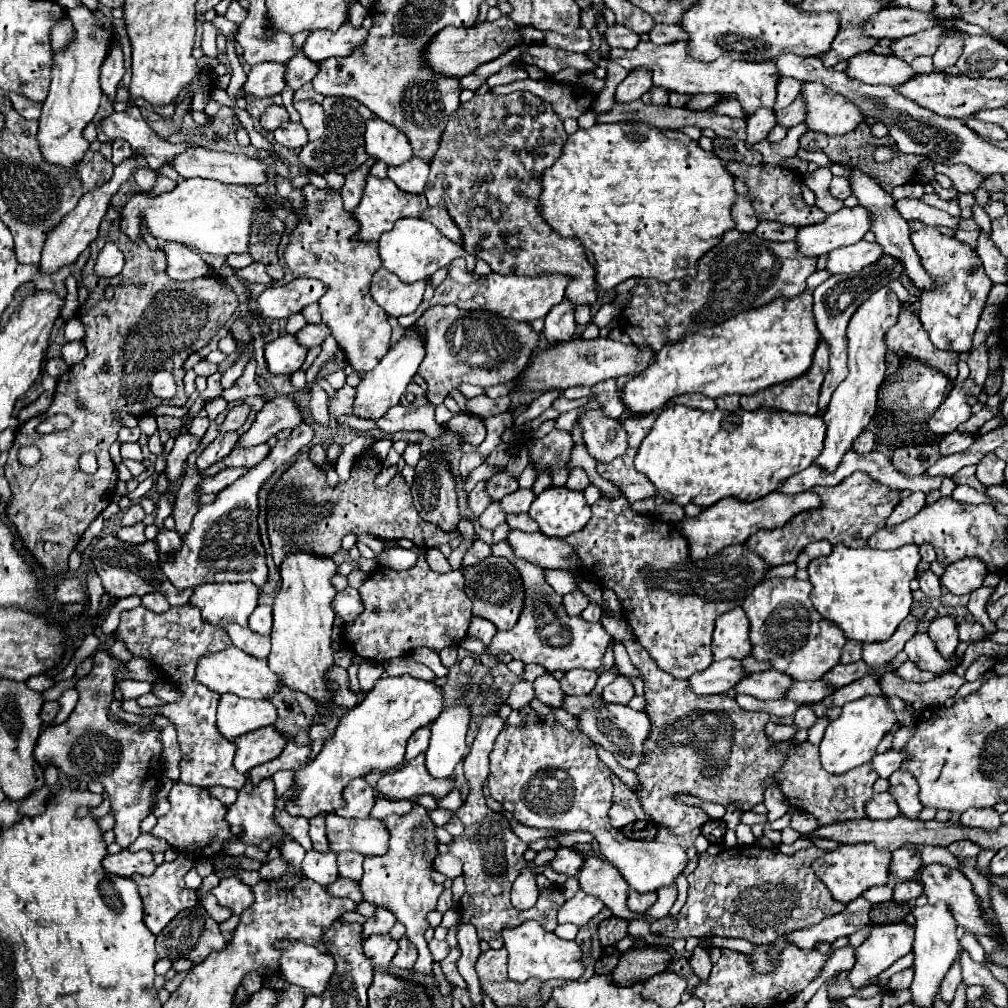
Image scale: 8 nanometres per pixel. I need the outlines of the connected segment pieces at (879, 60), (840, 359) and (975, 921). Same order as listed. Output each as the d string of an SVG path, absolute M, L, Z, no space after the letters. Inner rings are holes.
M864 52L848 60L848 74L852 78L860 78L868 84L888 84L888 86L902 86L910 78L916 76L912 66L896 56L882 56L874 52Z
M884 254L884 258L880 258L880 262L876 262L876 266L870 266L868 270L862 270L858 276L836 274L836 276L830 276L824 284L820 284L814 290L814 318L816 318L816 324L820 328L822 340L828 344L828 350L830 350L830 370L826 374L822 390L820 390L820 404L818 404L820 410L818 410L818 416L822 416L828 410L832 392L838 388L838 384L848 374L848 368L846 368L846 348L848 348L846 326L848 326L852 314L856 312L856 306L860 306L860 302L866 302L876 290L886 286L890 280L900 278L902 270L904 268L900 266L900 262L896 262L896 258L888 258L888 254Z
M928 864L920 870L920 882L928 896L928 902L944 900L952 908L952 914L960 926L970 932L988 934L988 926L982 920L982 910L976 894L972 894L972 884L962 872L952 870L942 864Z

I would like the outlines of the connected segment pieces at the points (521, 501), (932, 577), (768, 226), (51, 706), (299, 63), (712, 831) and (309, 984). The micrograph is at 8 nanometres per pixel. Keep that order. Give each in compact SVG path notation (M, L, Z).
M520 488L520 490L504 496L500 502L508 514L520 514L520 512L528 512L534 498L536 496L534 496L532 488L524 488L524 490Z
M932 570L926 572L918 572L918 582L920 582L920 590L926 594L926 598L936 598L940 596L940 580Z
M762 220L756 228L756 236L764 238L764 240L772 240L772 242L796 240L796 234L798 234L796 226L784 226L778 222L768 222L768 220Z
M44 702L42 712L40 712L42 722L44 722L44 724L52 724L54 718L56 718L56 714L58 714L58 708L60 708L60 706L58 706L56 702Z
M296 54L296 58L292 58L288 62L288 74L286 74L286 84L292 90L302 88L306 82L312 82L312 78L320 72L320 62L310 60L306 54Z
M710 820L710 822L706 822L706 824L702 826L702 834L704 834L706 838L710 838L712 844L716 842L716 836L720 836L720 834L724 834L724 832L726 832L726 826L724 826L722 820Z
M280 942L280 972L286 982L302 986L308 994L322 994L336 970L330 954L322 954L316 946L304 942Z

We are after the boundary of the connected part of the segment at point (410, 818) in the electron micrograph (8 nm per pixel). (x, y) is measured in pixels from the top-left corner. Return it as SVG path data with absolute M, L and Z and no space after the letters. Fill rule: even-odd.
M414 806L410 814L406 816L388 816L384 818L384 824L388 826L390 832L390 846L384 856L366 856L364 860L364 876L362 876L362 894L364 900L388 906L406 926L406 934L412 940L412 944L418 948L418 960L414 964L414 970L418 972L432 972L434 958L428 950L428 944L424 940L424 932L430 928L426 922L426 914L436 908L436 900L442 894L442 884L434 884L430 880L432 872L432 862L438 856L436 850L436 836L434 830L436 826L428 818L426 808Z

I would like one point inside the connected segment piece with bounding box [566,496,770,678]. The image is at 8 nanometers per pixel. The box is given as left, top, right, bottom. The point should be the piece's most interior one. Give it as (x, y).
(672, 603)

